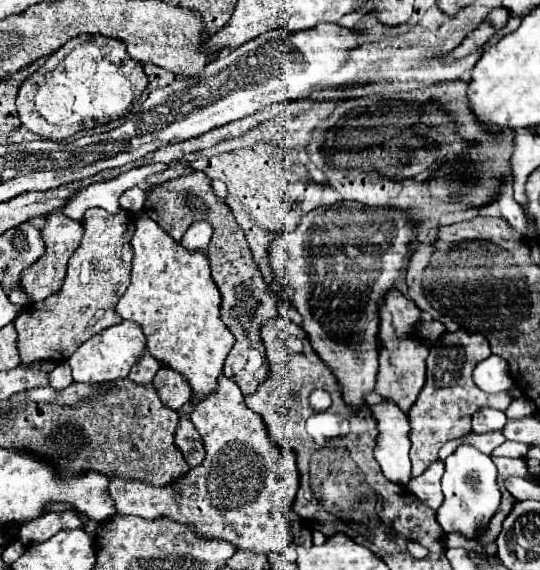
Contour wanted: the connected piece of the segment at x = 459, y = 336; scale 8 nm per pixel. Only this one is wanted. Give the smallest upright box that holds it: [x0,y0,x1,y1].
[408,331,512,475]

